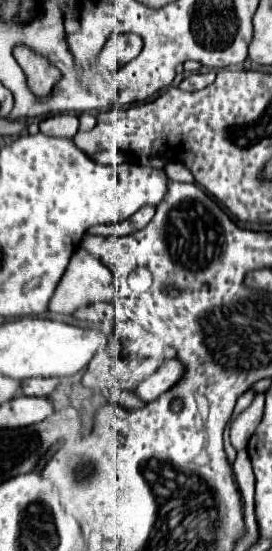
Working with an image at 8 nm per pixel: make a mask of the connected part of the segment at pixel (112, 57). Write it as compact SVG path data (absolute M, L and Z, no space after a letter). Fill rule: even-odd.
M116 34L98 54L98 62L128 62L140 52L142 38L136 34ZM130 50L130 52L128 52Z

